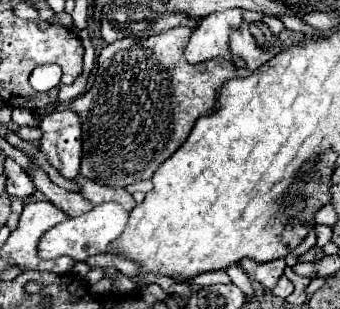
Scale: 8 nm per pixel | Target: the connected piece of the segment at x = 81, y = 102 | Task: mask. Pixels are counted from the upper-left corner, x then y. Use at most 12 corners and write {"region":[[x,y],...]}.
{"region":[[177,26],[99,54],[81,174],[127,186],[209,116],[235,64]]}

